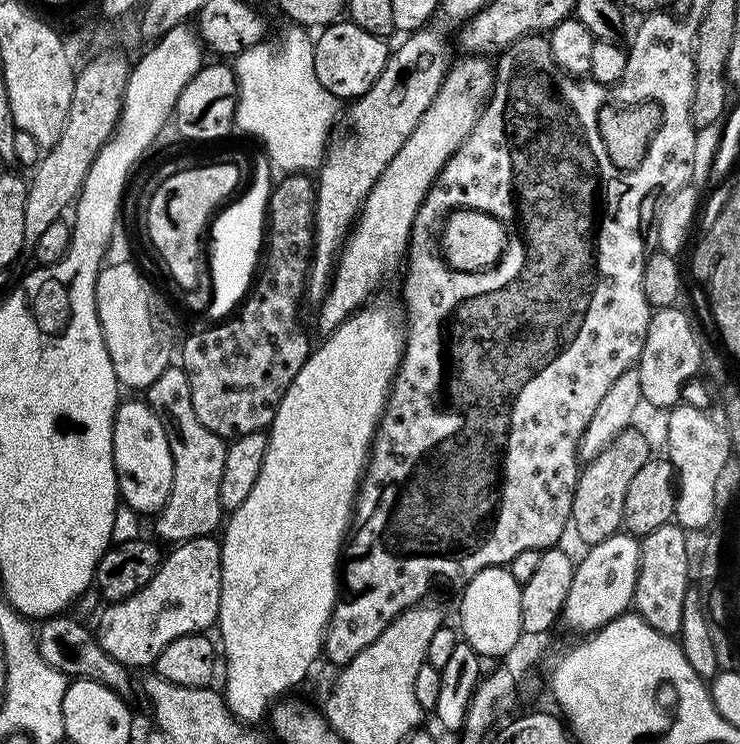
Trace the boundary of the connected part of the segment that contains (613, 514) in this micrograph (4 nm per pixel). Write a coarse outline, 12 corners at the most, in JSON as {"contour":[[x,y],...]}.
{"contour":[[627,428],[579,469],[571,531],[584,546],[621,531],[630,481],[650,459]]}

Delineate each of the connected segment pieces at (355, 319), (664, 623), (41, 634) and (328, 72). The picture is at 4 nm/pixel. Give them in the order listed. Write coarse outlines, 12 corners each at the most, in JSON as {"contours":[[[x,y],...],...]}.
{"contours":[[[373,303],[323,337],[223,525],[222,695],[308,676],[404,353]],[[663,524],[640,540],[635,615],[679,637],[688,536]],[[68,615],[39,621],[42,658],[63,676],[131,697],[133,673]],[[351,22],[315,37],[314,71],[337,100],[364,96],[389,41]]]}

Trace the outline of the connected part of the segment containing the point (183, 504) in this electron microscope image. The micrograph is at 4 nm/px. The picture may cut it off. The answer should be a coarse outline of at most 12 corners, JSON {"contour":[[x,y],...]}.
{"contour":[[183,367],[146,389],[174,466],[159,539],[211,536],[228,444],[206,430]]}

